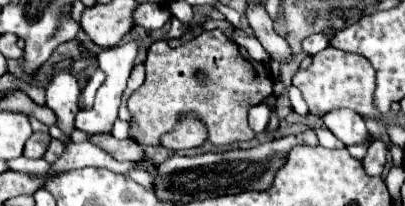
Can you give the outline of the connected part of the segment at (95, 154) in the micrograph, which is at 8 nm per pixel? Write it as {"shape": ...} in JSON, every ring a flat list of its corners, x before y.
{"shape":[[80,142,80,144,66,144,64,154,60,160,56,160,54,170,74,170,74,168,86,168,86,166,98,166,98,168,108,168,112,172,126,172,130,168,136,168,134,162,118,162,108,152,102,152,98,146,90,142]]}

